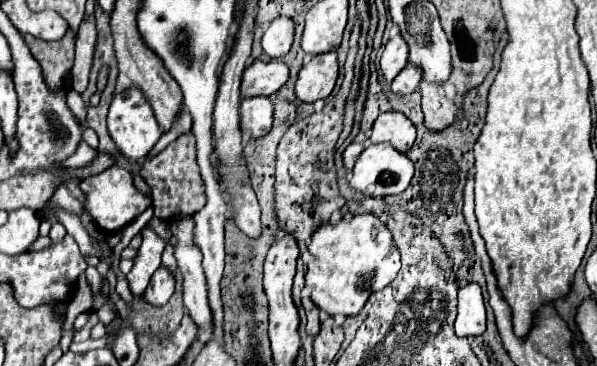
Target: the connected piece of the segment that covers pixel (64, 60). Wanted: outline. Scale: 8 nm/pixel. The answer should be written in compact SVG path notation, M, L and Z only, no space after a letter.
M68 29L68 33L60 41L46 43L42 39L34 39L32 35L22 35L24 43L28 43L30 53L40 63L46 85L54 87L54 91L68 91L66 75L74 65L74 43L76 33Z

